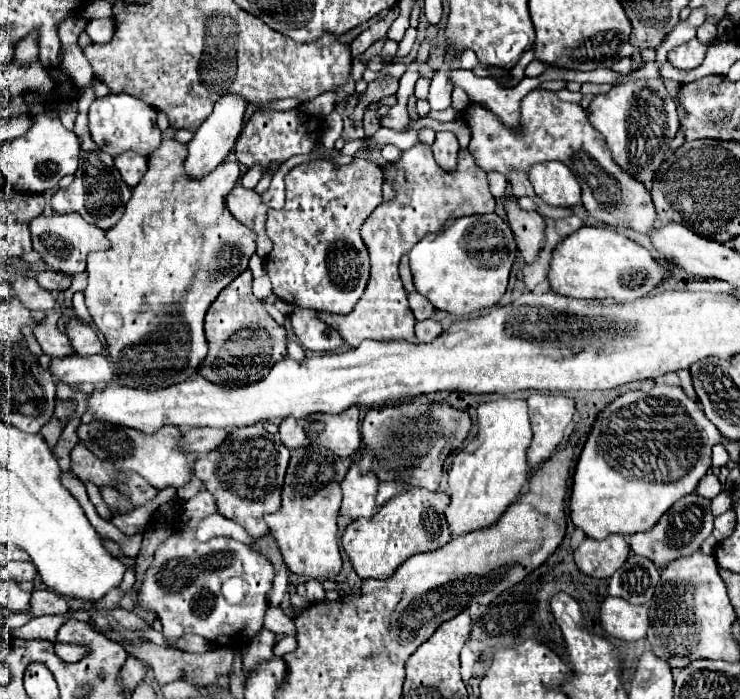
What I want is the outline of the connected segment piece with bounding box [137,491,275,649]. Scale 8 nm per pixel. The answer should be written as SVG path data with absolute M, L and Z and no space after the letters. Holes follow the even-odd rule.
M201 491L189 501L182 501L178 515L181 530L163 541L151 567L145 573L137 603L153 613L163 623L163 637L169 647L177 649L177 641L185 633L205 637L213 645L241 649L263 629L263 615L269 607L269 591L273 587L273 565L263 555L251 551L245 543L227 537L215 537L199 543L193 537L195 525L217 511L215 499L209 491ZM225 577L241 577L247 583L247 595L239 605L229 605L221 595Z

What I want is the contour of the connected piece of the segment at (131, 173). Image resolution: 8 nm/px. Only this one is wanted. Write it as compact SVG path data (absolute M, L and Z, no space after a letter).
M125 151L123 155L115 157L115 167L123 175L123 181L129 187L135 187L139 183L139 179L147 171L147 157L141 157L141 155L133 153L133 151Z

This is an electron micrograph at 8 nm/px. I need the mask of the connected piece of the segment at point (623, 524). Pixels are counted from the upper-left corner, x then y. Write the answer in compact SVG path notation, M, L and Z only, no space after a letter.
M655 385L649 393L627 391L599 413L585 441L573 475L569 499L571 521L593 539L605 539L609 533L633 535L649 531L673 503L697 489L697 483L711 467L711 447L721 441L723 435L681 387Z

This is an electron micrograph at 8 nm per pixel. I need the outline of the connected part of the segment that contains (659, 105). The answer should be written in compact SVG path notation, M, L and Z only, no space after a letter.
M635 81L613 85L605 95L597 95L589 105L591 125L605 137L613 161L641 181L649 191L655 179L655 167L659 167L671 153L671 141L679 129L675 103L659 81Z

